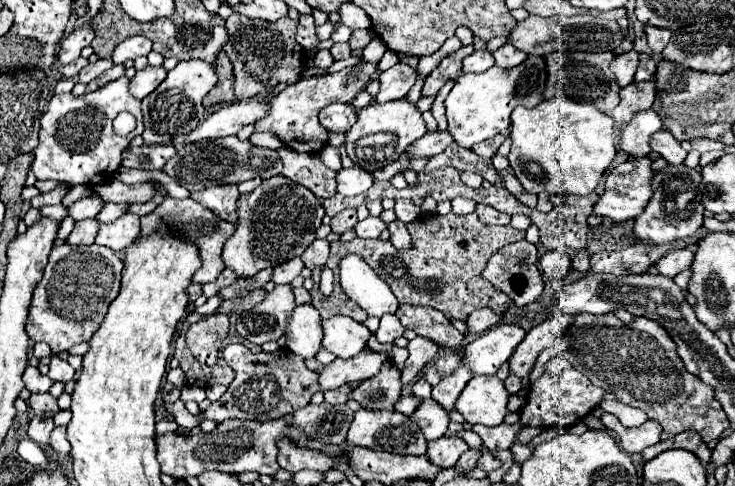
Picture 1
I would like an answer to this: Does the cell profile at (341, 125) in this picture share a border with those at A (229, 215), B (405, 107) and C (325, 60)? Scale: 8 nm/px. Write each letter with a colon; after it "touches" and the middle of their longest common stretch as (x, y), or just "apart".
A: apart
B: touches (353, 124)
C: apart

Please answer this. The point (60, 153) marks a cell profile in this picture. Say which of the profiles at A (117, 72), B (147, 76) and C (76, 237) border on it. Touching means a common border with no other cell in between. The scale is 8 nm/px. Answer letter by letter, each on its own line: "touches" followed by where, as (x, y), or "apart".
A: touches (106, 84)
B: touches (131, 94)
C: apart

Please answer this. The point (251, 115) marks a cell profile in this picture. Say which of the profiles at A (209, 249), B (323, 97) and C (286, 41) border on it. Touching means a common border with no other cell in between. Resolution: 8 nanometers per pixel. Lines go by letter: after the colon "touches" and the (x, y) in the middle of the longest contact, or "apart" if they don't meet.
A: apart
B: touches (265, 114)
C: touches (250, 99)

